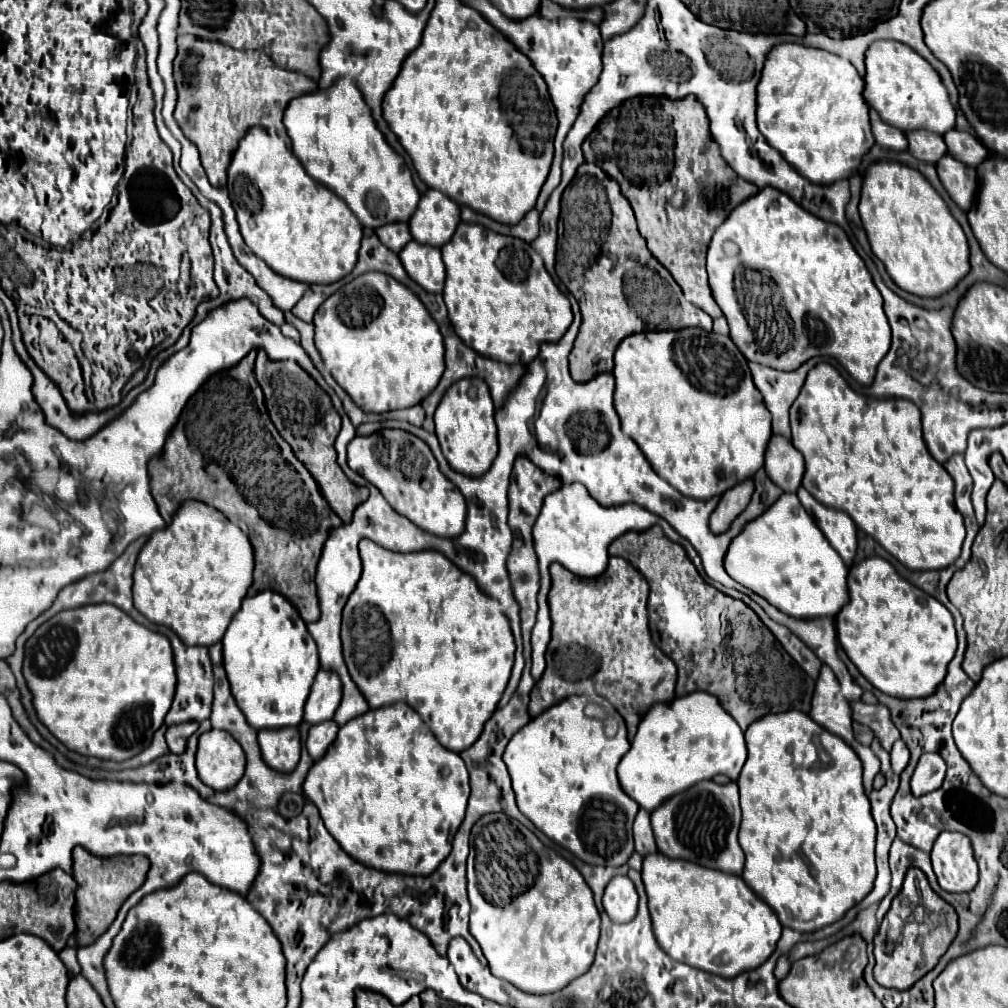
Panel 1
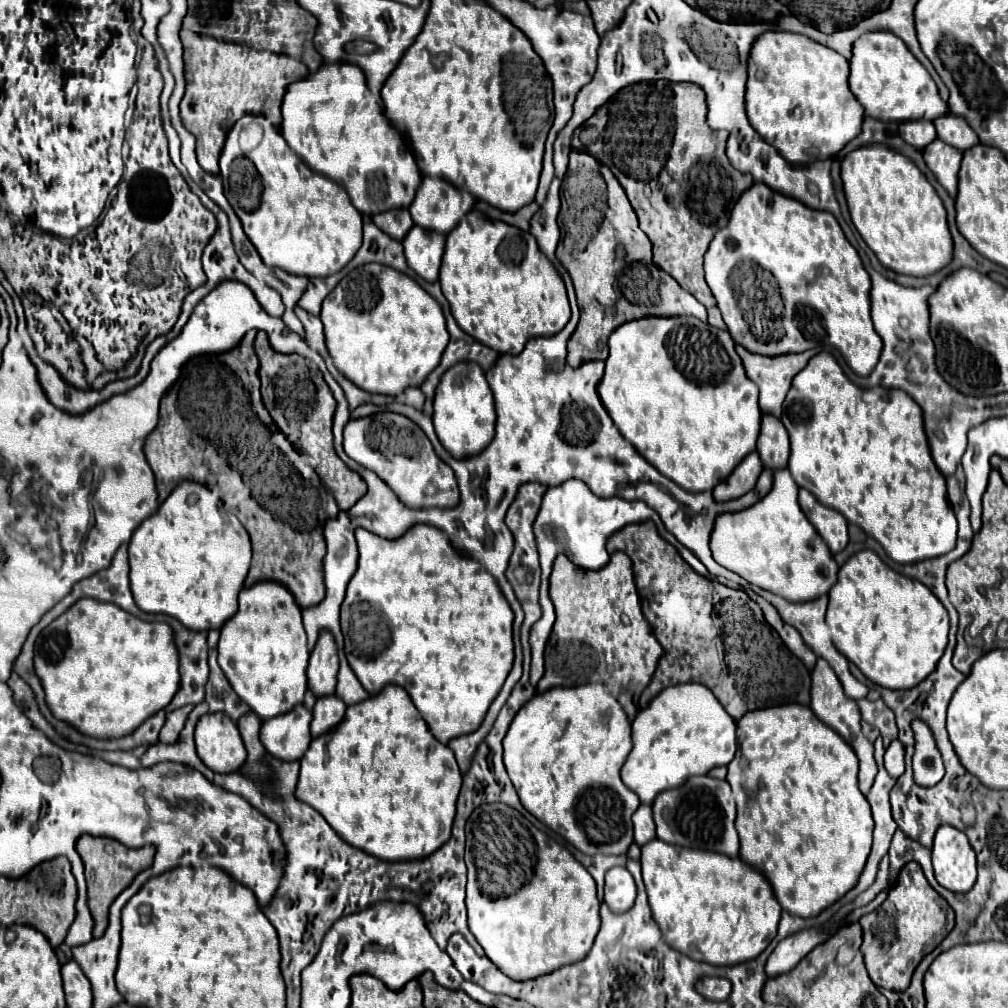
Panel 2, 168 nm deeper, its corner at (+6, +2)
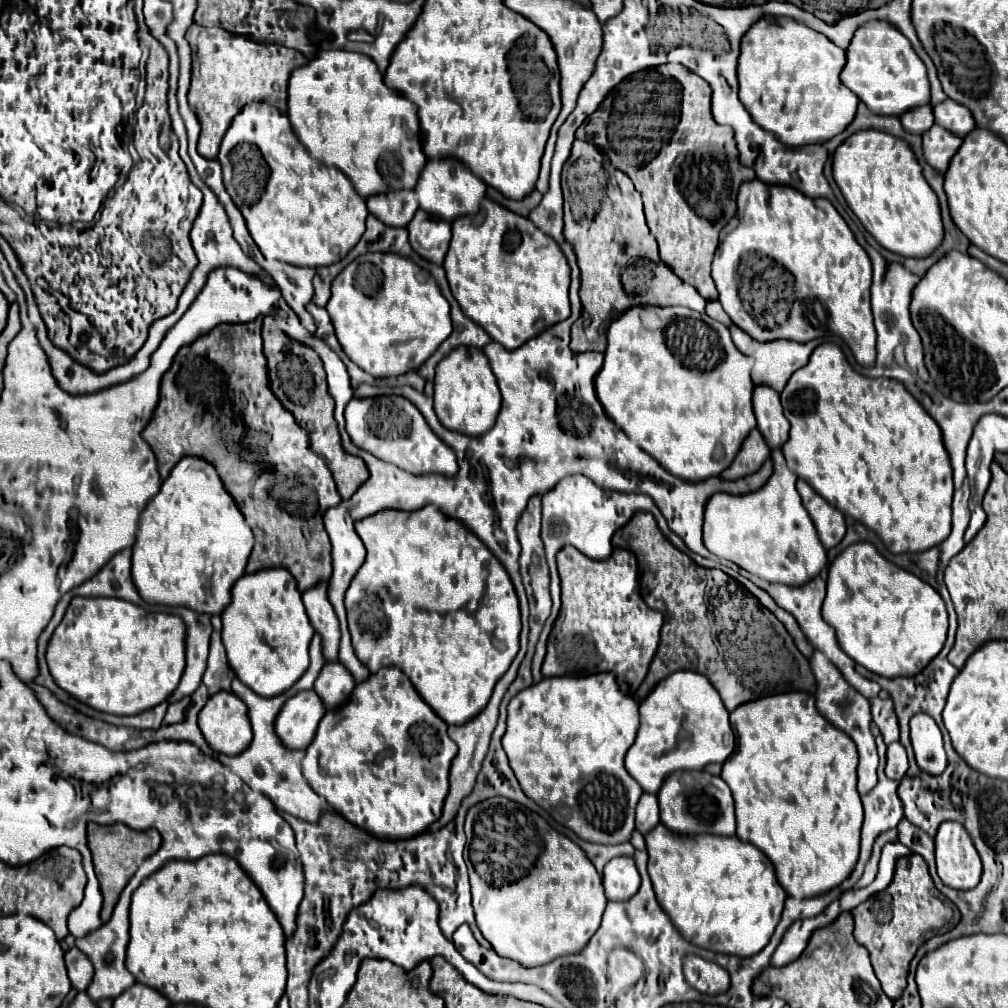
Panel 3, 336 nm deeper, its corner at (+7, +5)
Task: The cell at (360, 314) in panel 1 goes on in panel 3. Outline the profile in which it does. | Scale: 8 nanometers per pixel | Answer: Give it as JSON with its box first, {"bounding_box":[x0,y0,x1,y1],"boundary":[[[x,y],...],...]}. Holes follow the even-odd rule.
{"bounding_box":[326,252,452,376],"boundary":[[[368,252],[350,262],[334,278],[326,310],[332,318],[338,342],[350,360],[372,376],[400,376],[408,370],[418,370],[418,366],[426,362],[452,332],[450,304],[442,296],[436,278],[410,258],[394,252]]]}

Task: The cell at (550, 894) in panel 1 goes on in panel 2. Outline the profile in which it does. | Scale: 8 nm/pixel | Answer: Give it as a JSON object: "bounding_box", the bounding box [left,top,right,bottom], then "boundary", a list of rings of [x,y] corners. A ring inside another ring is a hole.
{"bounding_box":[465,803,599,981],"boundary":[[[503,803],[477,807],[465,825],[467,847],[467,915],[469,929],[485,955],[511,979],[529,981],[543,973],[553,973],[567,963],[581,961],[599,931],[599,899],[593,877],[557,841],[541,833],[517,809]]]}

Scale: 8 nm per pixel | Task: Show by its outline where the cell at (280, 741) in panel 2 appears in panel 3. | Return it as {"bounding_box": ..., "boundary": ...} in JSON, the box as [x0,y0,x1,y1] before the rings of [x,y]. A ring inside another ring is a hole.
{"bounding_box":[276,690,326,750],"boundary":[[[302,690],[292,696],[276,718],[276,734],[284,746],[304,750],[314,740],[316,726],[326,714],[320,696],[314,690]]]}

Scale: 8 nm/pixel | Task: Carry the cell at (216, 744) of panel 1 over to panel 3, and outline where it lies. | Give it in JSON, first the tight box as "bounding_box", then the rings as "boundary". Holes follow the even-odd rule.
{"bounding_box":[198,692,252,754],"boundary":[[[216,692],[198,714],[198,724],[216,752],[240,754],[252,742],[246,704],[234,692]]]}

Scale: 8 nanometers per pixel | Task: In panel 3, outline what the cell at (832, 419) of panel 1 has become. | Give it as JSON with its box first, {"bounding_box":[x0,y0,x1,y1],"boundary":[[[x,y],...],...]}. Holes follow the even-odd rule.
{"bounding_box":[780,342,954,554],"boundary":[[[824,342],[820,344],[812,356],[810,362],[796,370],[792,374],[792,378],[788,380],[786,388],[780,394],[782,398],[782,406],[784,406],[784,416],[790,422],[790,438],[788,442],[782,446],[784,458],[790,466],[790,470],[806,480],[822,498],[826,498],[832,506],[836,506],[838,510],[842,510],[846,516],[866,524],[868,528],[872,528],[882,542],[886,544],[886,548],[894,554],[902,554],[902,552],[922,552],[928,550],[940,542],[944,542],[944,538],[948,538],[950,534],[950,518],[952,518],[952,494],[954,494],[954,484],[952,484],[952,466],[950,466],[950,456],[944,448],[944,440],[942,440],[942,430],[936,426],[936,422],[930,418],[930,414],[926,414],[926,410],[920,406],[920,402],[914,400],[914,396],[904,388],[902,382],[898,380],[890,380],[890,378],[866,378],[862,374],[858,374],[846,360],[844,352],[840,346],[832,344],[832,342]]]}

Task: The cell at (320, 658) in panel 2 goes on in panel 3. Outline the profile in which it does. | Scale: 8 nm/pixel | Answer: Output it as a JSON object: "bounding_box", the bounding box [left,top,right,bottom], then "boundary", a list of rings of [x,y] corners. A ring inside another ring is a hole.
{"bounding_box":[302,582,340,662],"boundary":[[[318,582],[310,590],[302,594],[308,618],[318,634],[322,634],[324,644],[324,658],[330,662],[338,658],[338,642],[340,642],[340,628],[336,612],[328,600],[328,582]]]}

